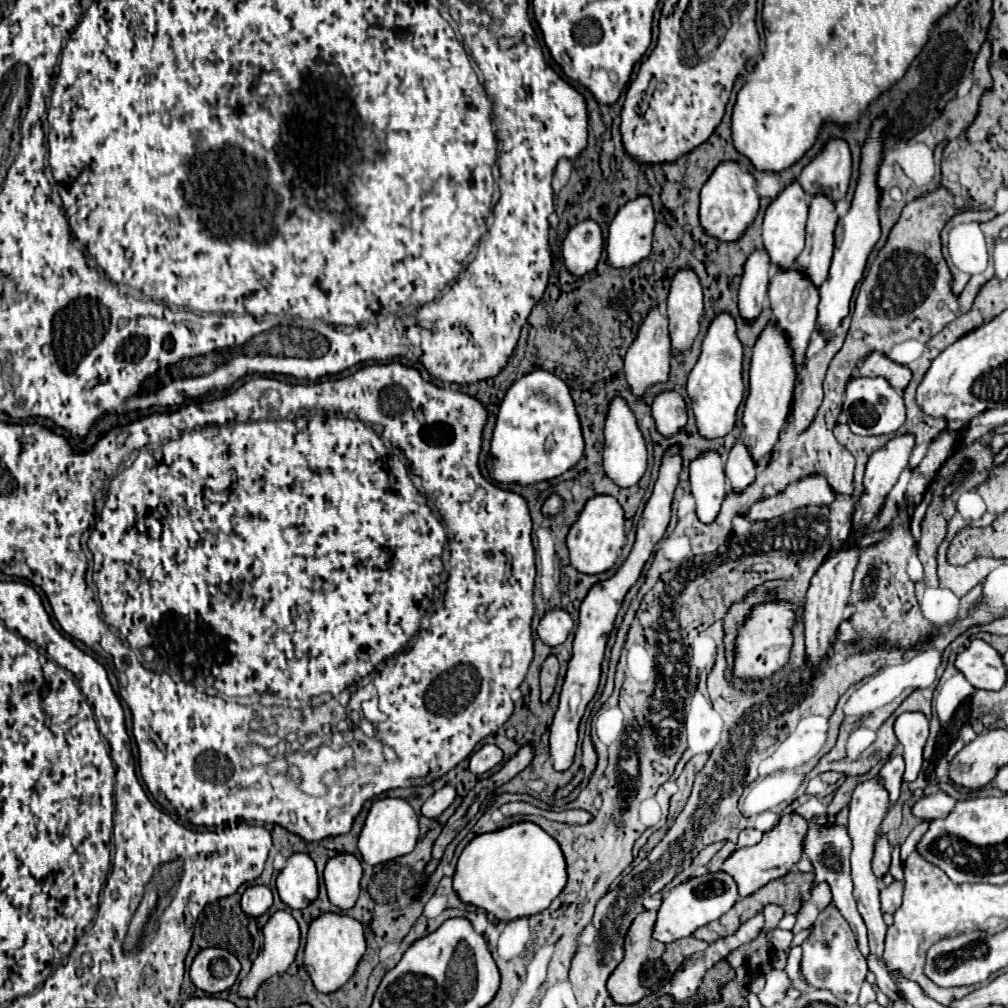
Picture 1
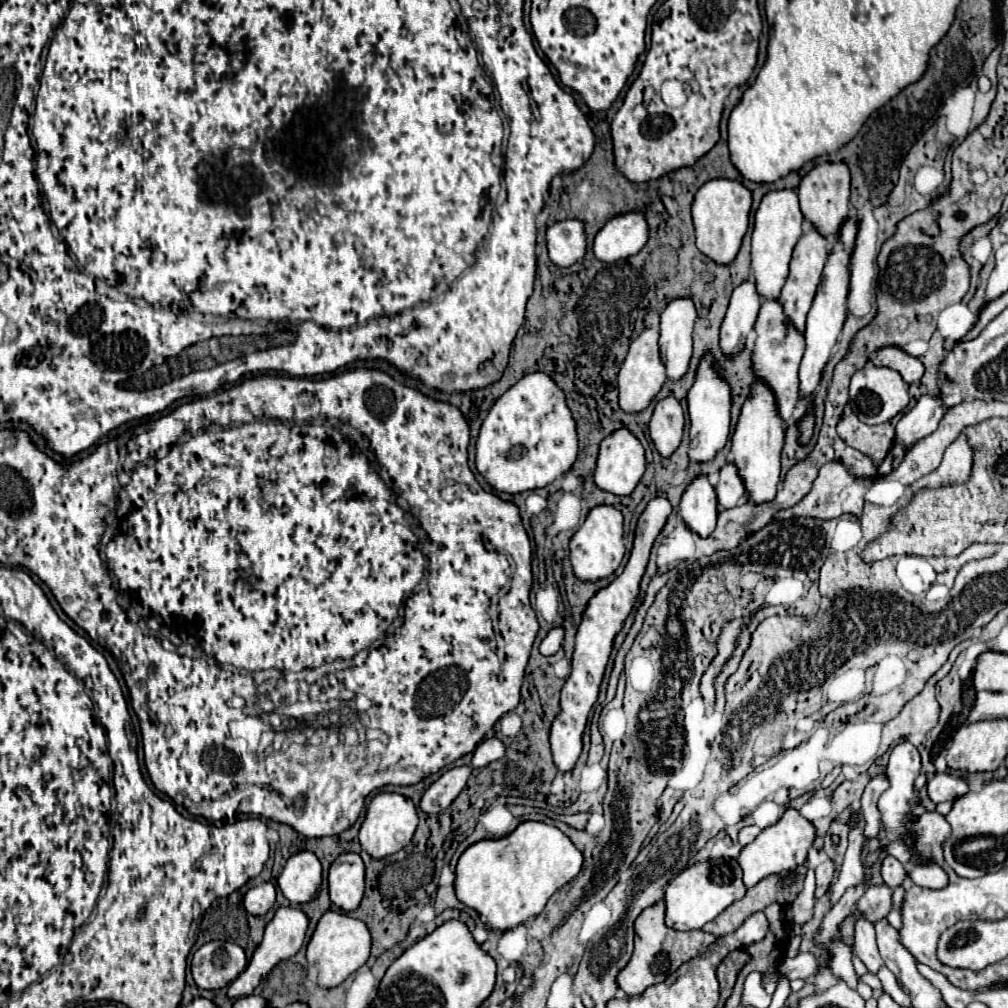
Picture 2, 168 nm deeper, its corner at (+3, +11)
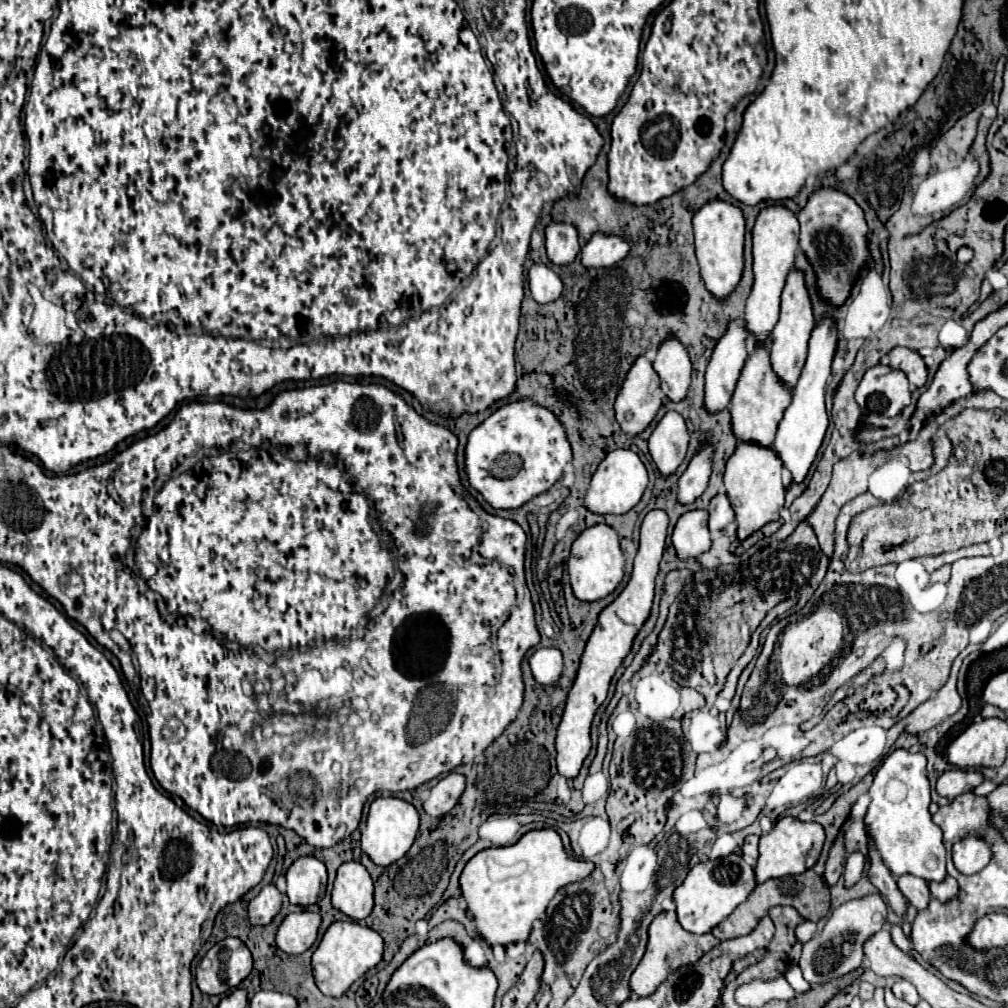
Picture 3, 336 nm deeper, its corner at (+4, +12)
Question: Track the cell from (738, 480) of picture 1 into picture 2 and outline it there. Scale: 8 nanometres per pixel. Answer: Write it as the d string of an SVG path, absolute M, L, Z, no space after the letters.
M727 462L719 472L719 484L717 484L719 510L733 508L743 498L745 498L745 484L741 484L741 476L737 476L737 468L733 468L733 462Z

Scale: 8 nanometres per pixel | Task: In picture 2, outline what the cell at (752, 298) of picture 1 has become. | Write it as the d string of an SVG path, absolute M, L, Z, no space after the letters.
M751 278L735 288L727 316L721 324L721 348L725 354L735 354L743 350L745 340L755 326L759 306L761 296L757 296L757 288L753 288Z

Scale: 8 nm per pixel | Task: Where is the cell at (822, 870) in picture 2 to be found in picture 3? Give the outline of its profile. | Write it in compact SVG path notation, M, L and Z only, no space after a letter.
M842 835L838 837L840 843L834 843L832 849L830 849L830 855L828 855L828 861L826 861L826 871L824 871L824 881L832 887L840 875L842 875L842 869L844 869L844 861L846 861L846 849L844 849L844 841L842 841Z

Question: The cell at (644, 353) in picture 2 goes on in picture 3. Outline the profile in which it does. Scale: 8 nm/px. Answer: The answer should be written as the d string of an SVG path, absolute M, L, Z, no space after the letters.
M638 357L626 375L616 397L616 419L626 435L640 435L656 417L662 405L662 389L652 363Z

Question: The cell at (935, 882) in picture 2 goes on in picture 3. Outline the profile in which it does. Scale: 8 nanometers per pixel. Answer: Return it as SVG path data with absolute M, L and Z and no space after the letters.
M946 877L942 883L930 883L932 897L936 897L940 903L946 903L958 895L958 883L954 877Z

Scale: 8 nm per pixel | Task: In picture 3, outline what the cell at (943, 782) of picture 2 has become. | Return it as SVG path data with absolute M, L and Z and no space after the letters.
M950 769L946 771L938 783L936 783L936 791L942 797L948 797L950 801L966 791L972 791L974 787L978 787L984 781L984 775L980 771L960 771L960 769Z

